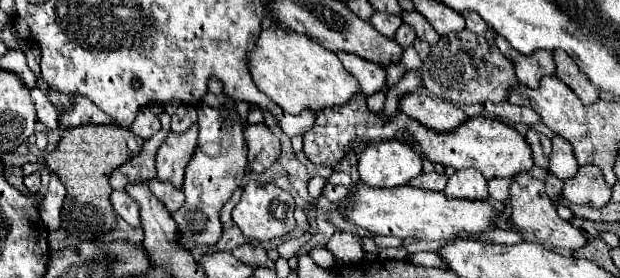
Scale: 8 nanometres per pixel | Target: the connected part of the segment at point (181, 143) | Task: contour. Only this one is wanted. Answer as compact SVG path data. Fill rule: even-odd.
M198 125L182 135L168 135L156 155L156 171L160 181L170 181L174 187L182 189L184 171L198 147Z

